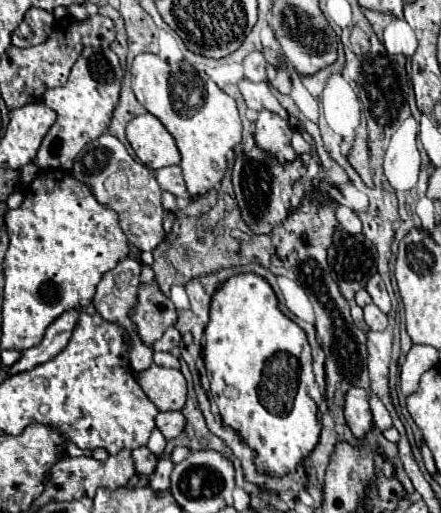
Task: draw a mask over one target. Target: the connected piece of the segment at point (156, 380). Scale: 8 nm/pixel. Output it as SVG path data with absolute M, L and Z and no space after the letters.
M152 365L136 373L136 381L160 411L182 411L186 403L186 381L180 369Z

